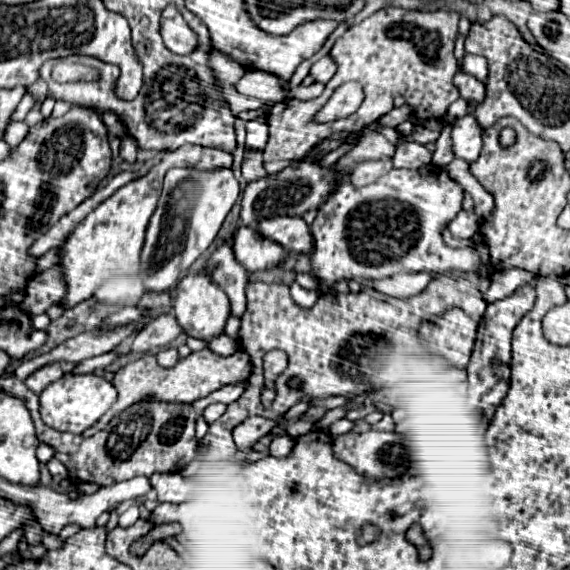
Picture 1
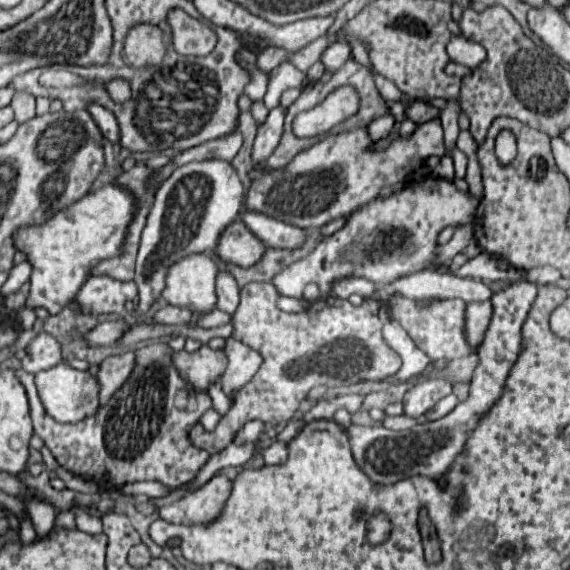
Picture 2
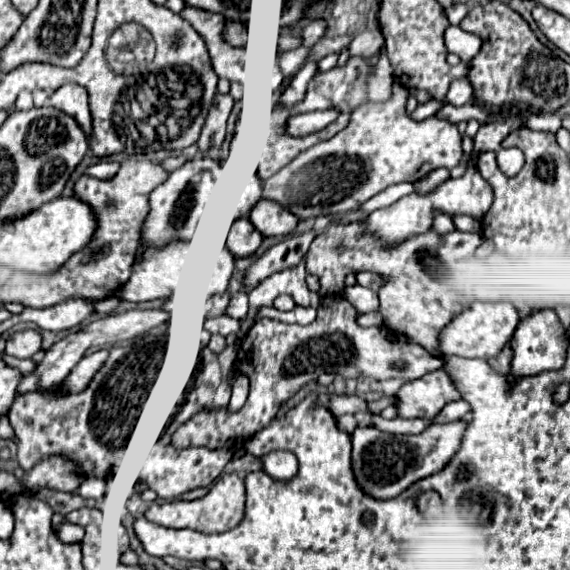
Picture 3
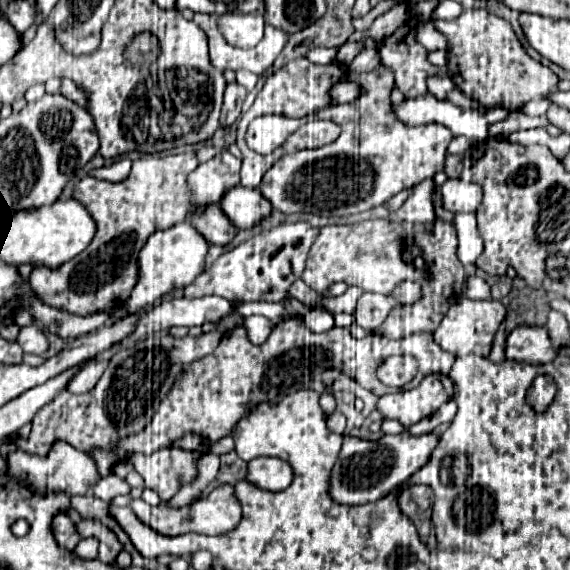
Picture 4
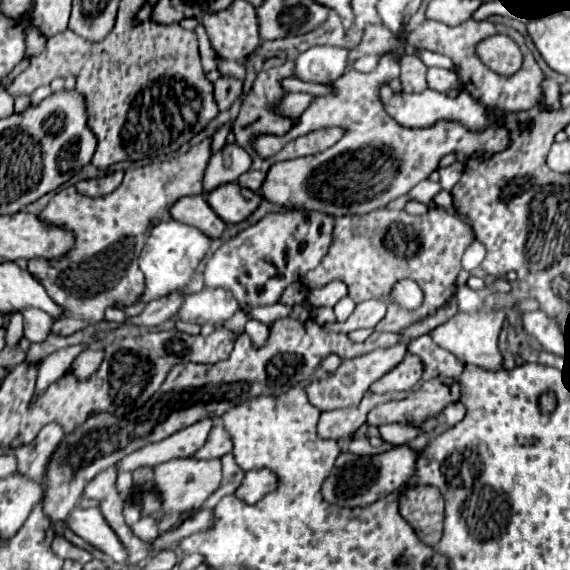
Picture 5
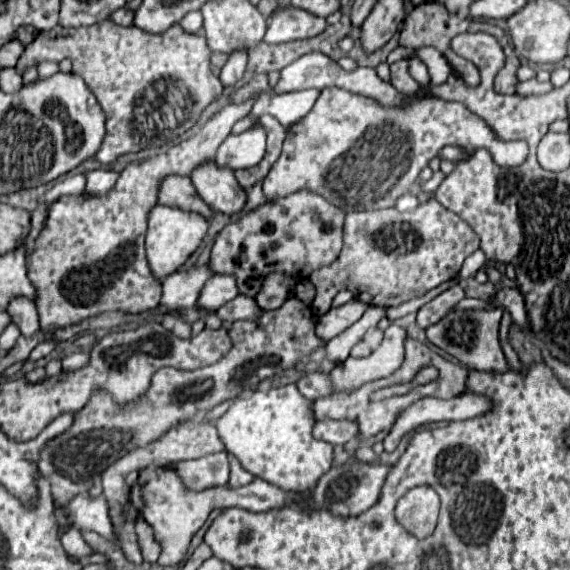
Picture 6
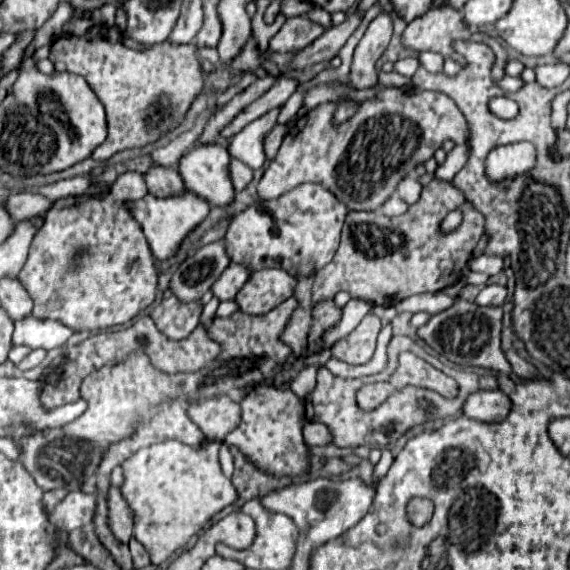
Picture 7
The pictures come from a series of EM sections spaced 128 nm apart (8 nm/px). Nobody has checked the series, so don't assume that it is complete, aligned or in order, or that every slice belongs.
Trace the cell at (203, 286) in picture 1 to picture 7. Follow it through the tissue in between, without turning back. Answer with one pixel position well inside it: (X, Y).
(166, 221)

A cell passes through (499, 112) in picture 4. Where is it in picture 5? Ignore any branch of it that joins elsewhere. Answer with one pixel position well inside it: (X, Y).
(414, 110)

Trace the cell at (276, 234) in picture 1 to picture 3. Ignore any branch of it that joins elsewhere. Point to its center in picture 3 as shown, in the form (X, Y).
(271, 219)

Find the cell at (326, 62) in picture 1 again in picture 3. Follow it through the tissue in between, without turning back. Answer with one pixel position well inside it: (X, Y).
(367, 45)

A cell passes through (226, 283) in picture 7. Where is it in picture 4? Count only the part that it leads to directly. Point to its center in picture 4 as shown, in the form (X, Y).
(182, 312)

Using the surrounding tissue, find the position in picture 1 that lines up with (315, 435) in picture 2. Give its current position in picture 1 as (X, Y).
(307, 437)

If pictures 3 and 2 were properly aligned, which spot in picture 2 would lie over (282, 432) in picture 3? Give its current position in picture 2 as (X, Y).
(273, 434)

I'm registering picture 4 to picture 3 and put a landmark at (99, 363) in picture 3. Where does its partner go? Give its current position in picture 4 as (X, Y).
(110, 369)

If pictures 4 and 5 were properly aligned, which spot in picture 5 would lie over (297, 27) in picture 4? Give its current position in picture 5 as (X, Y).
(296, 29)

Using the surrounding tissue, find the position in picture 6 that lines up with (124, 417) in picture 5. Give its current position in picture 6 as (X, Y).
(125, 418)

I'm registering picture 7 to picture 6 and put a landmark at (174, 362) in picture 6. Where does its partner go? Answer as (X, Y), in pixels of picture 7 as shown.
(174, 362)

